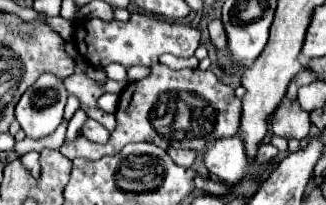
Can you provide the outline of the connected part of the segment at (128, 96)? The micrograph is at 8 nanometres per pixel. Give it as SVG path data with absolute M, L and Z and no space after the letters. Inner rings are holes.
M157 63L155 67L151 67L151 73L145 77L145 79L141 79L141 81L133 81L133 83L129 83L123 91L121 91L121 95L119 95L119 109L117 109L117 127L115 127L115 131L111 133L111 139L105 143L105 145L97 145L97 143L91 143L89 139L85 139L85 137L77 137L75 141L71 141L69 145L63 145L59 151L67 157L67 159L75 159L75 157L87 157L87 159L101 159L103 155L117 155L127 143L135 143L135 141L149 141L149 143L155 143L157 147L163 147L163 149L169 149L169 147L181 147L181 149L193 149L193 151L203 151L211 141L215 141L215 139L221 139L221 137L233 137L237 131L239 131L239 125L241 125L241 99L239 97L235 97L235 91L229 87L229 85L223 85L211 71L199 71L199 69L181 69L181 71L171 71L169 67L165 67L165 65L161 65L161 63ZM177 113L187 113L189 115L189 119L187 119L187 123L185 123L185 119L177 119L175 123L173 123L173 119L175 119L175 115Z

